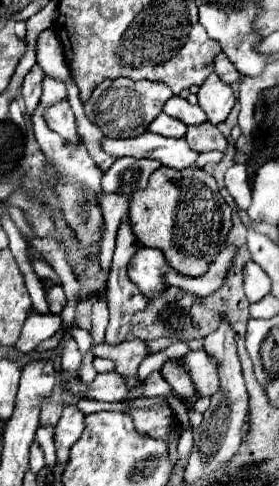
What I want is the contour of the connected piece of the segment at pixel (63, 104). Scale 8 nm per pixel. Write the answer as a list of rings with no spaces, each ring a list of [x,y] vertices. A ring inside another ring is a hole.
[[[67,99],[59,101],[59,105],[53,105],[53,109],[49,109],[49,113],[45,113],[45,119],[49,121],[49,129],[59,133],[63,139],[81,141],[81,135],[77,131],[77,123],[75,123],[75,115],[73,115]]]

